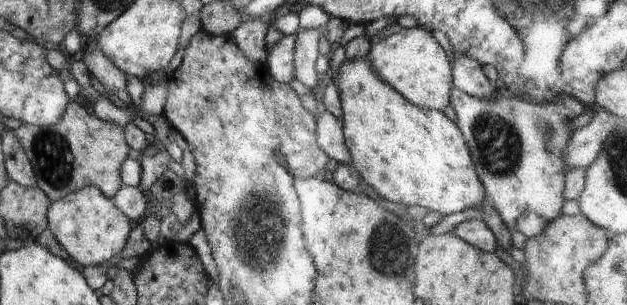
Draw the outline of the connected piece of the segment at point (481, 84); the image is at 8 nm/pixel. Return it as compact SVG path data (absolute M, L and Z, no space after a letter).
M455 55L452 62L453 86L480 99L490 99L494 88L486 77L482 64L467 55Z

